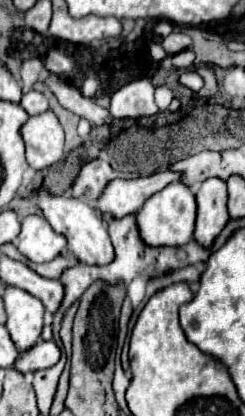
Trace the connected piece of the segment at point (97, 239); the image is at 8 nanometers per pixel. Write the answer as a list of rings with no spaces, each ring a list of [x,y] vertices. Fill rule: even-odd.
[[[39,187],[31,193],[31,199],[35,199],[37,207],[43,211],[43,217],[49,221],[49,225],[65,235],[67,239],[67,249],[83,263],[87,265],[105,265],[113,261],[113,245],[107,235],[107,223],[95,209],[91,209],[87,203],[81,203],[73,197],[67,195],[51,195],[45,187]]]

